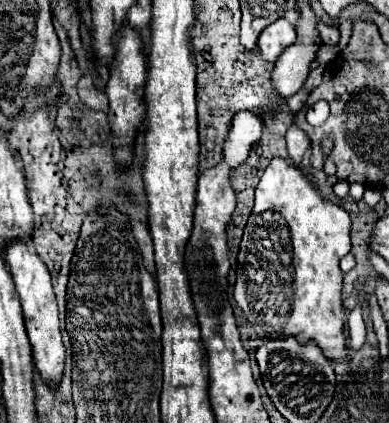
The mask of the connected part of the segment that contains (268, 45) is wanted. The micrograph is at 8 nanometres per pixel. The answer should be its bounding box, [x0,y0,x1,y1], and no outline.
[257,19,297,63]

